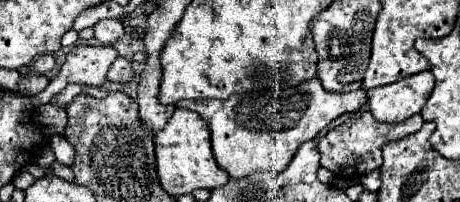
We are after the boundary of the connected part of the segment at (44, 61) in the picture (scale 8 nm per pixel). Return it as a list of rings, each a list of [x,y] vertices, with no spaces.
[[[47,54],[47,56],[39,56],[37,62],[35,62],[35,66],[33,66],[33,72],[37,72],[37,74],[45,74],[45,72],[51,70],[53,64],[55,64],[55,58],[53,58],[51,54]]]

